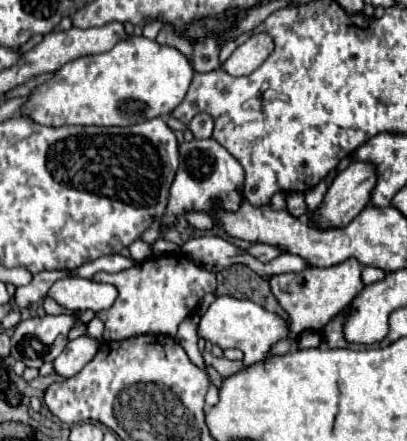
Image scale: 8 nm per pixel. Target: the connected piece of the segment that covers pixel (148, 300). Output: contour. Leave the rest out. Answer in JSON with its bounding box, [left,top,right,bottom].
[93,254,217,342]

